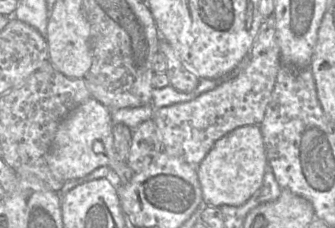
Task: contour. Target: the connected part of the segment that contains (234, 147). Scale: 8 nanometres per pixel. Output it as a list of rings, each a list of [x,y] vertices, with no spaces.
[[[245,125],[234,129],[217,140],[197,166],[203,203],[216,207],[243,205],[262,185],[267,166],[259,125]]]

